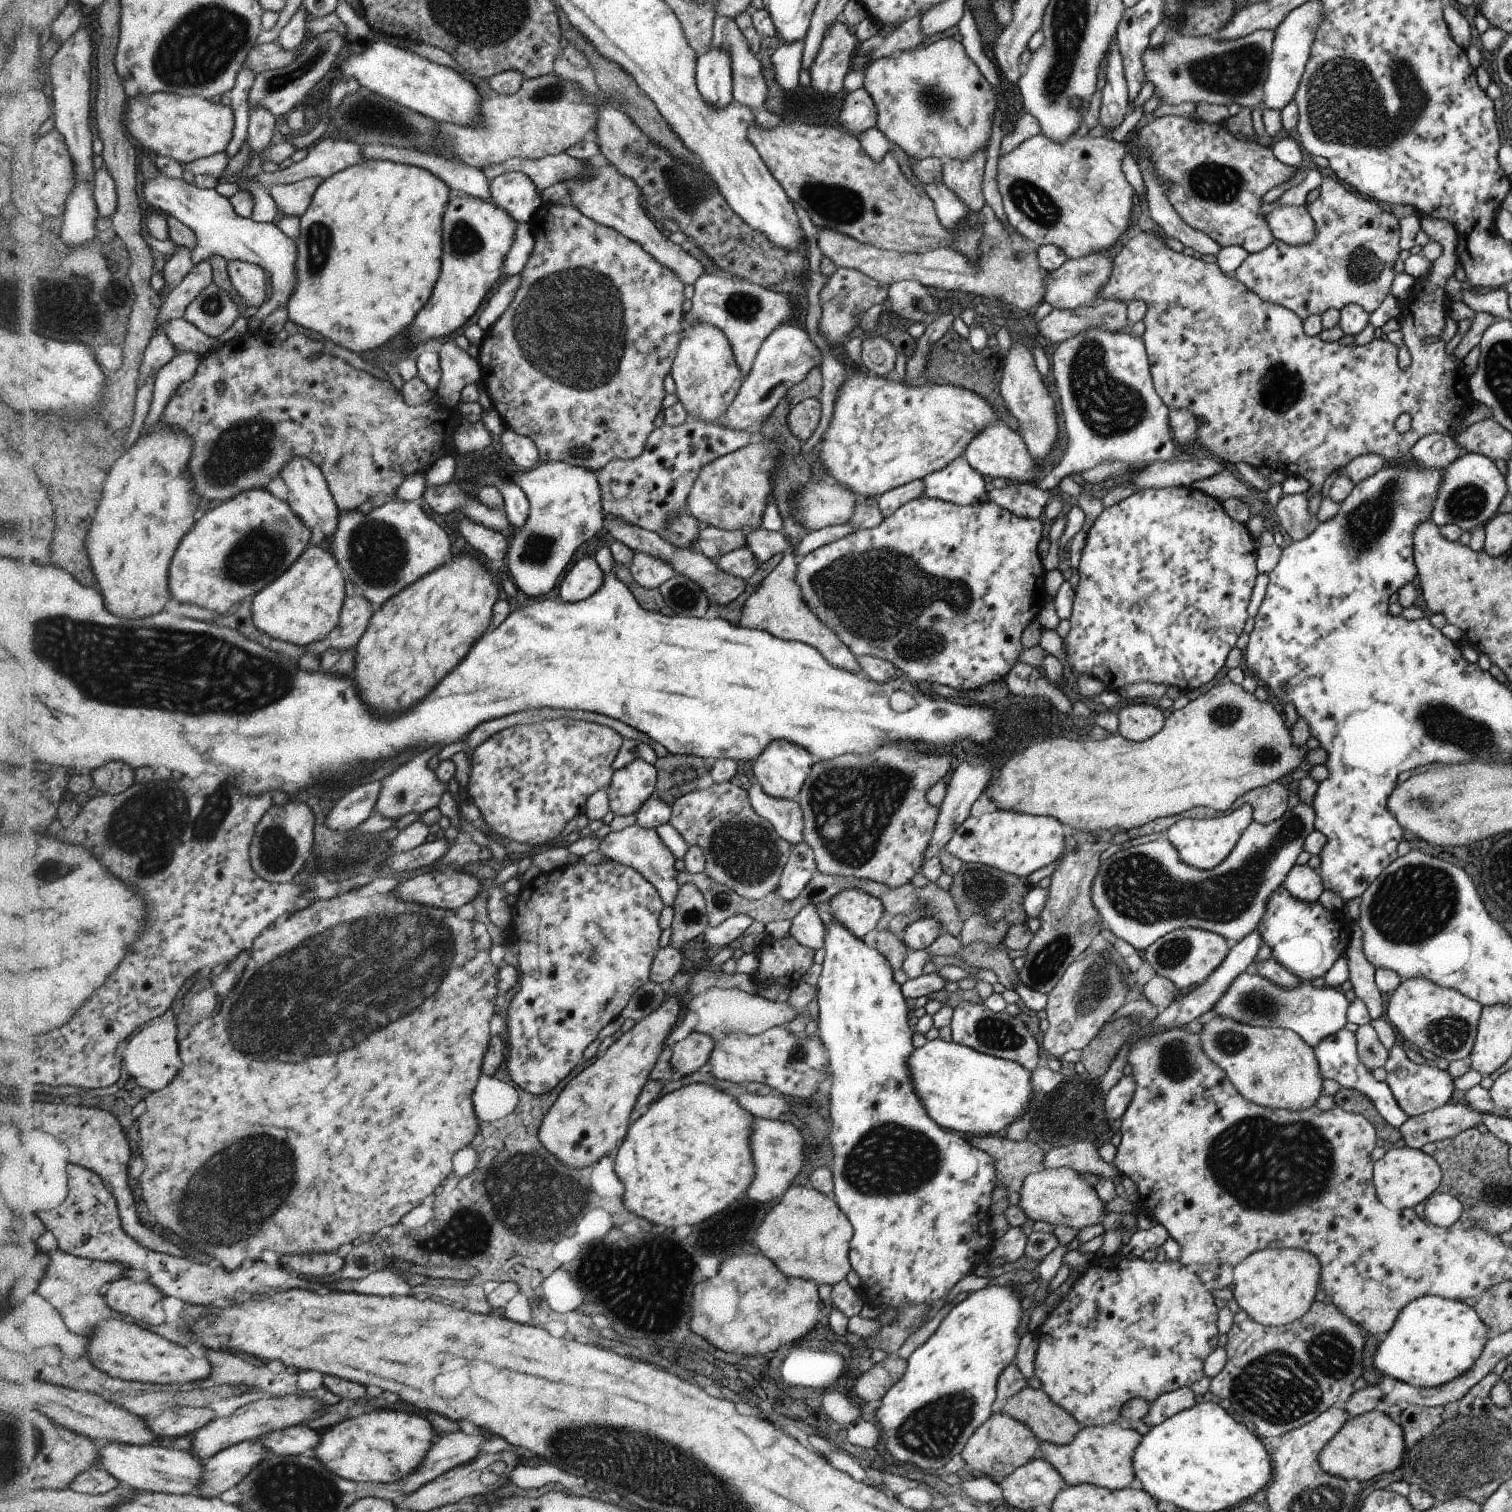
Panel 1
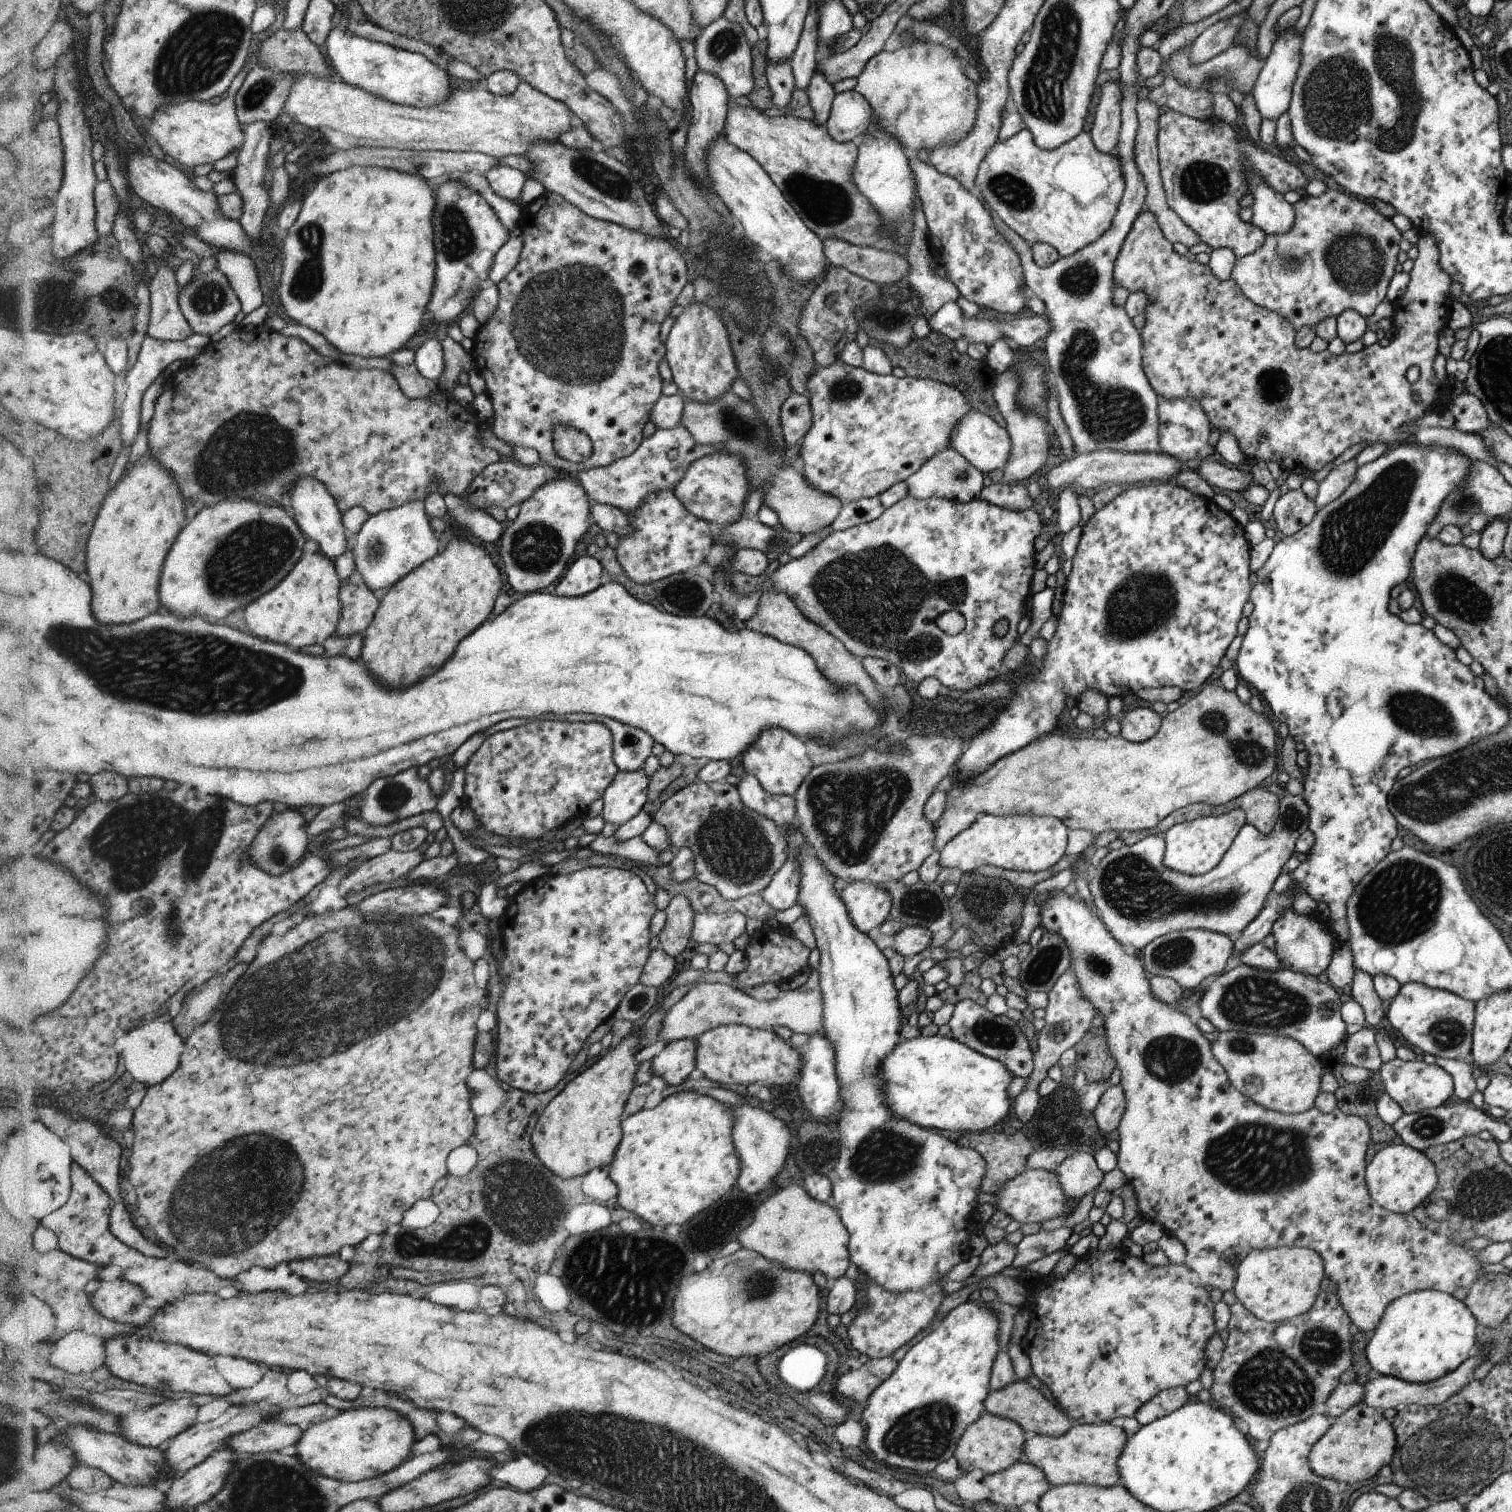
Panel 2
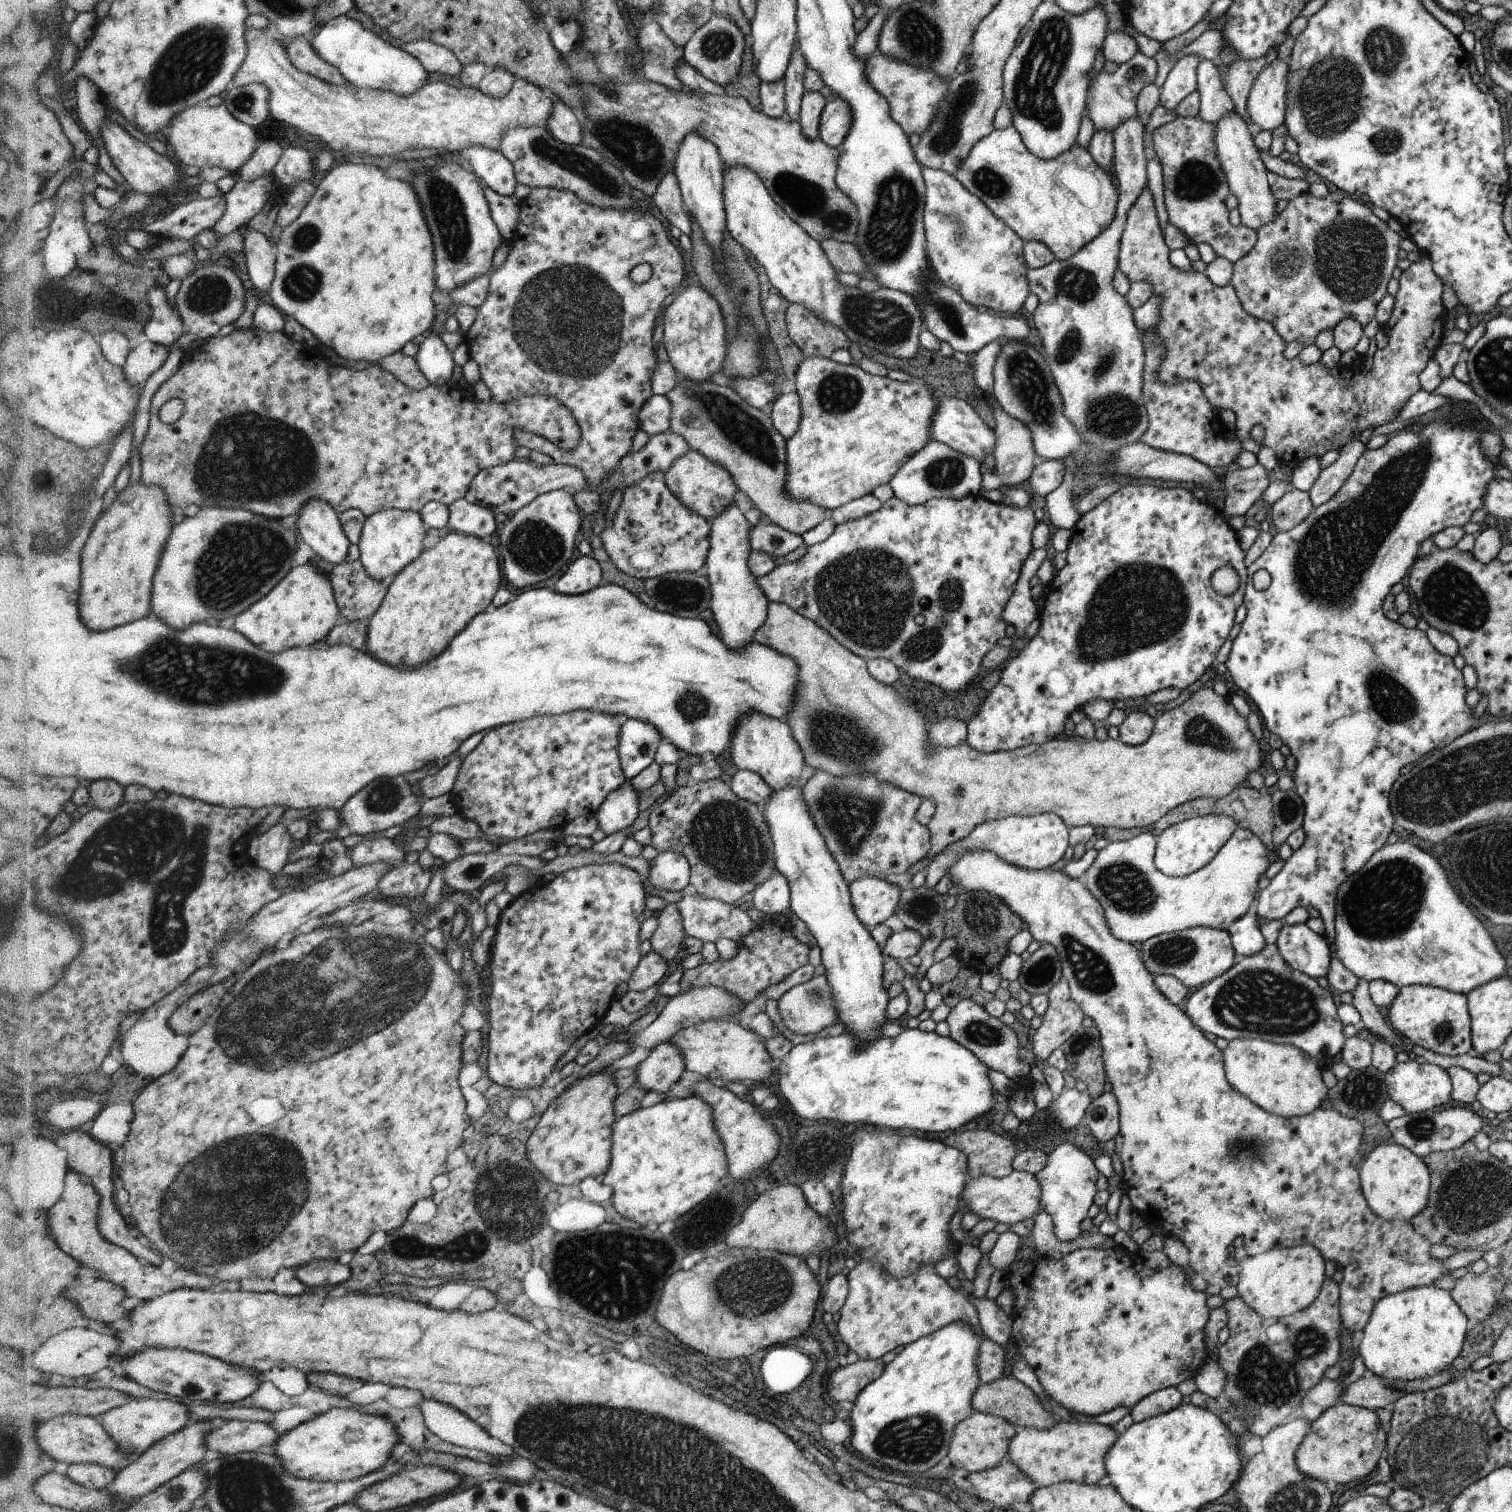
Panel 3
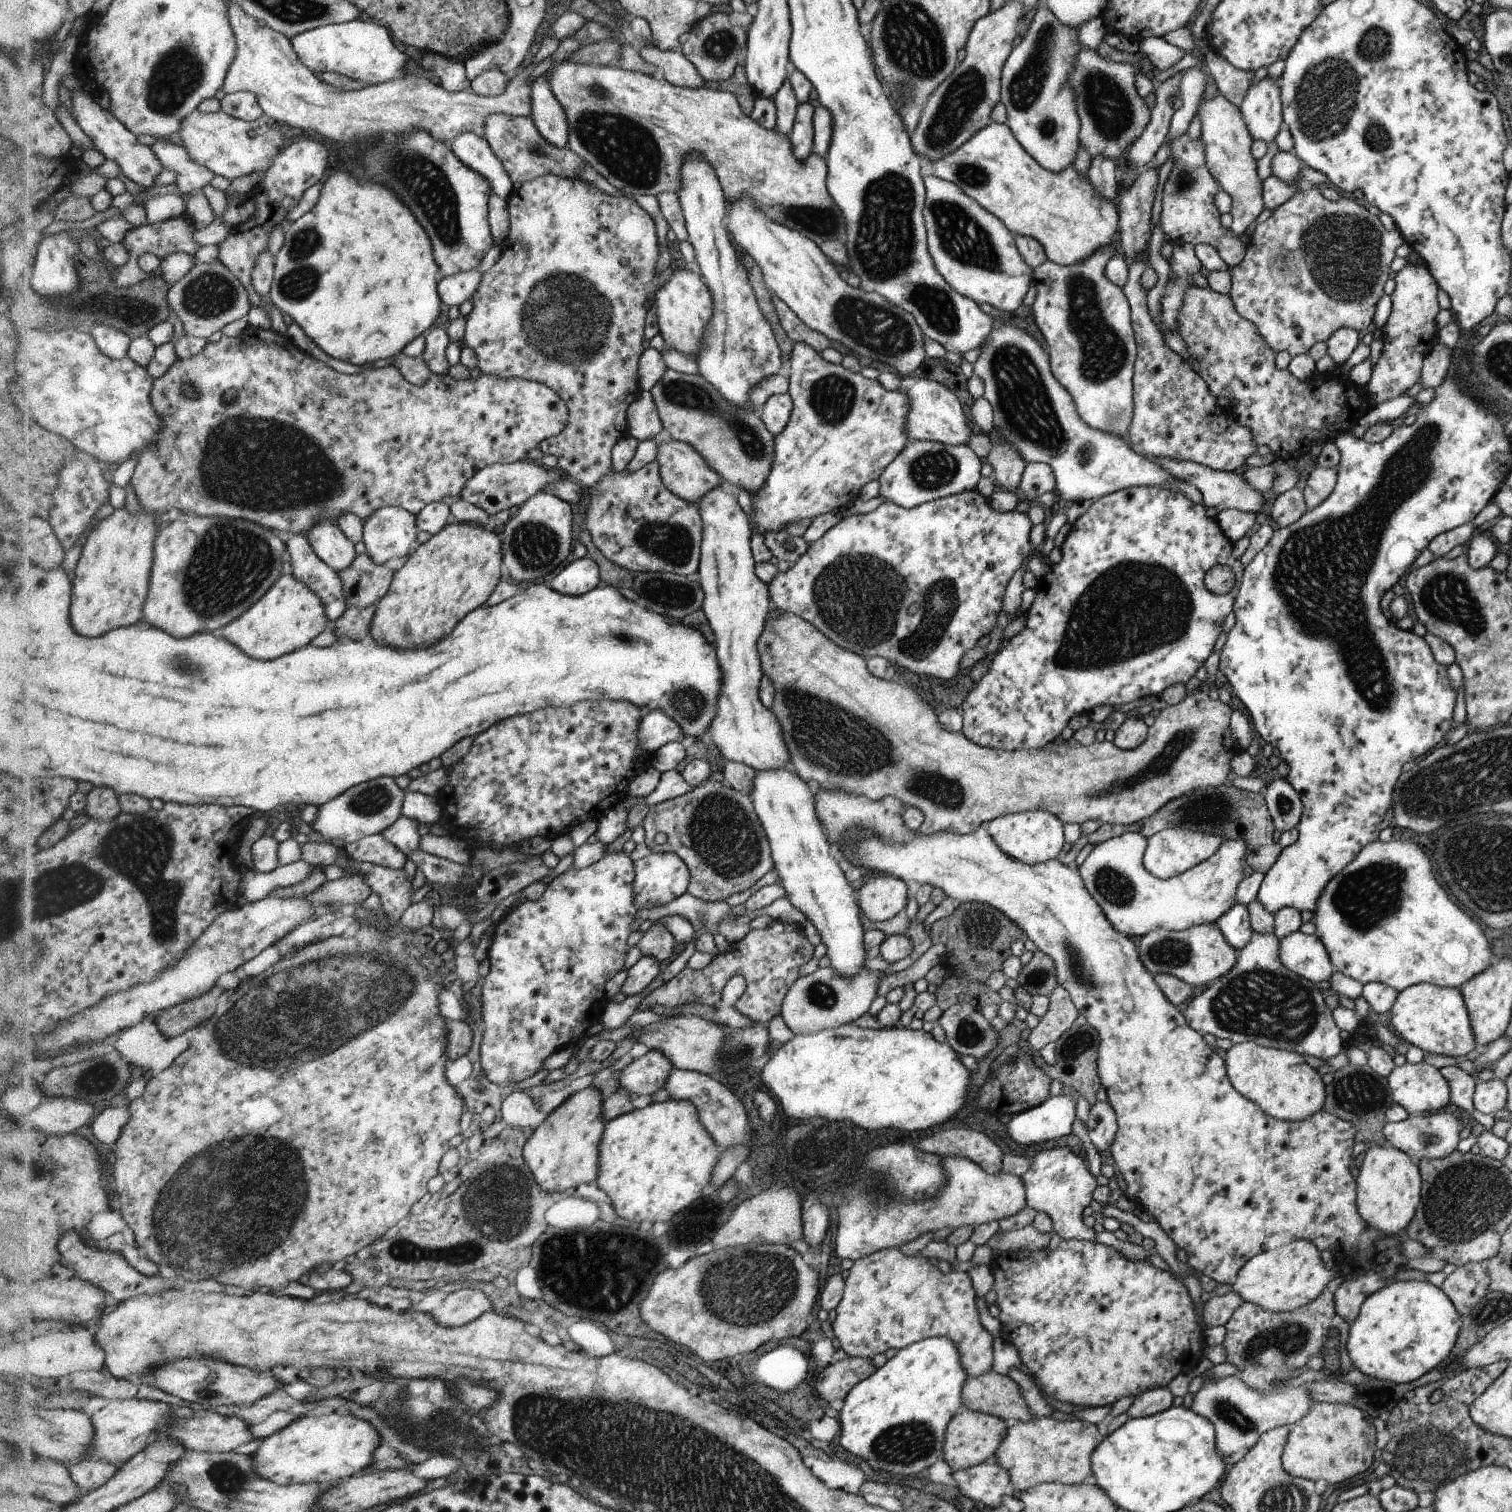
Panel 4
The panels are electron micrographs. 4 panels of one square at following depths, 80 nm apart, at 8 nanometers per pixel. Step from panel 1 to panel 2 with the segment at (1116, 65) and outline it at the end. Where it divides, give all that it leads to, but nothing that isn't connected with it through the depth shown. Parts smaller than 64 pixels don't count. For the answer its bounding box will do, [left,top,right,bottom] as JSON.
[1089,81,1122,153]

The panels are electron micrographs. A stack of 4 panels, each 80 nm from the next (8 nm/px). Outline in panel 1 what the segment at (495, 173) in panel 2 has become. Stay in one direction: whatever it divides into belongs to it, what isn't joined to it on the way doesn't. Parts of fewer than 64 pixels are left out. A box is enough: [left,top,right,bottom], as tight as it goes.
[489,172,543,223]

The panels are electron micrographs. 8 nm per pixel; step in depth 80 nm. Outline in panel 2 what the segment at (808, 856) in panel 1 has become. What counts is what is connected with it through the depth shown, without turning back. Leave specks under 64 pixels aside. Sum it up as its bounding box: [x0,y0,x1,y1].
[763,857,801,910]

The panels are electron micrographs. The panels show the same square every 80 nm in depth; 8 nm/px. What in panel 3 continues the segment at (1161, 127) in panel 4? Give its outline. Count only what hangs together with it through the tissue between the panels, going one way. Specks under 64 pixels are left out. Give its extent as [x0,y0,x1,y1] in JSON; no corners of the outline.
[1160,54,1201,109]

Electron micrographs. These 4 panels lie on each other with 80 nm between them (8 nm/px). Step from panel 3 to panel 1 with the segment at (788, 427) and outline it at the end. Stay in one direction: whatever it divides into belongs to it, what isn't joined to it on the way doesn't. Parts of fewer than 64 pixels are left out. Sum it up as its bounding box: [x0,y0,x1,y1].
[788,399,821,441]

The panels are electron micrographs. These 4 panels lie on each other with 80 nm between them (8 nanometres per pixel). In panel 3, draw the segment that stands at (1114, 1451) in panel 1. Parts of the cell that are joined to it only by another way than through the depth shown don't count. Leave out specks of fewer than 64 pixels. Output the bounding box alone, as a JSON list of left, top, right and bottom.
[1008,1420,1118,1487]

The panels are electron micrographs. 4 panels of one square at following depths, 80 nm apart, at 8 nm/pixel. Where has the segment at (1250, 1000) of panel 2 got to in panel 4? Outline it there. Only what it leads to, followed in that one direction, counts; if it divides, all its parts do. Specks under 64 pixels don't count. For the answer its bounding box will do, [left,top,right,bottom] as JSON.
[1185,931,1345,1060]

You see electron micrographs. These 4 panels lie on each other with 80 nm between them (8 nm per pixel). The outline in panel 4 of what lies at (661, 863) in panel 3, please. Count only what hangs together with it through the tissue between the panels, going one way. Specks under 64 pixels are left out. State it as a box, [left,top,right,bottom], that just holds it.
[634,853,688,908]

